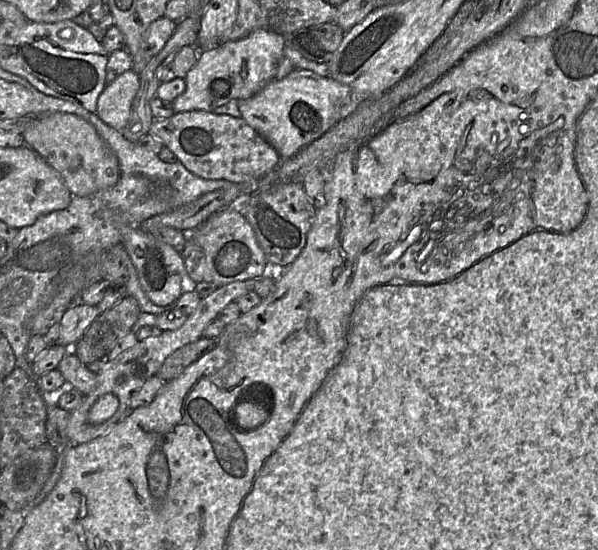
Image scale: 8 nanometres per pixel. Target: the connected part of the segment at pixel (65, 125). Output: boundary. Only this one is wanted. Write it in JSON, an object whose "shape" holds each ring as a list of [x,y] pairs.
{"shape":[[[70,113],[32,116],[23,133],[24,145],[40,154],[62,177],[73,196],[91,197],[108,190],[119,180],[117,157],[95,127]]]}

